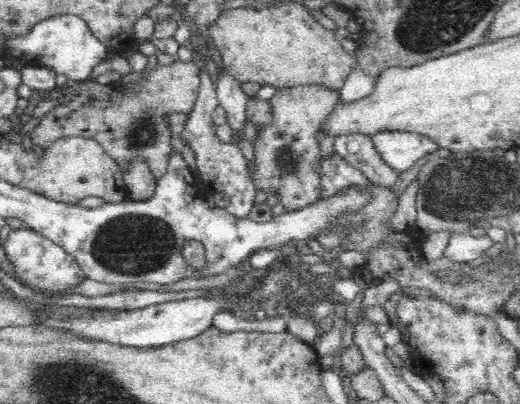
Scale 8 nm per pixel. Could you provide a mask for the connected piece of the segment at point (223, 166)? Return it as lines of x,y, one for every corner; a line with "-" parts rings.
207,68
202,69
200,81
202,82
199,95
194,108
189,112
189,119
184,126
178,128
181,139
195,153
199,182
206,185
206,193
212,194
215,206
238,218
247,219
252,206
254,206
254,200
256,200
257,186
251,179
247,160
238,145
226,144
224,141
220,141
216,135
217,124
214,124
212,114
219,102
216,85
212,82

